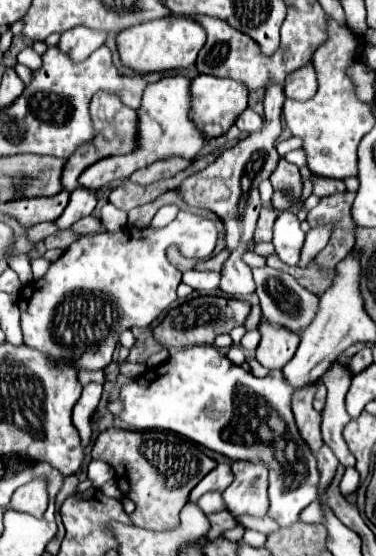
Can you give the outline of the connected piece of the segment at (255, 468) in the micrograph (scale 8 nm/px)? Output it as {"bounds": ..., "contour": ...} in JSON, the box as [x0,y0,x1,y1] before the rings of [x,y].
{"bounds":[222,461,268,517],"contour":[[[234,461],[234,481],[222,493],[228,511],[238,517],[240,513],[264,517],[268,509],[268,469],[262,463]]]}

